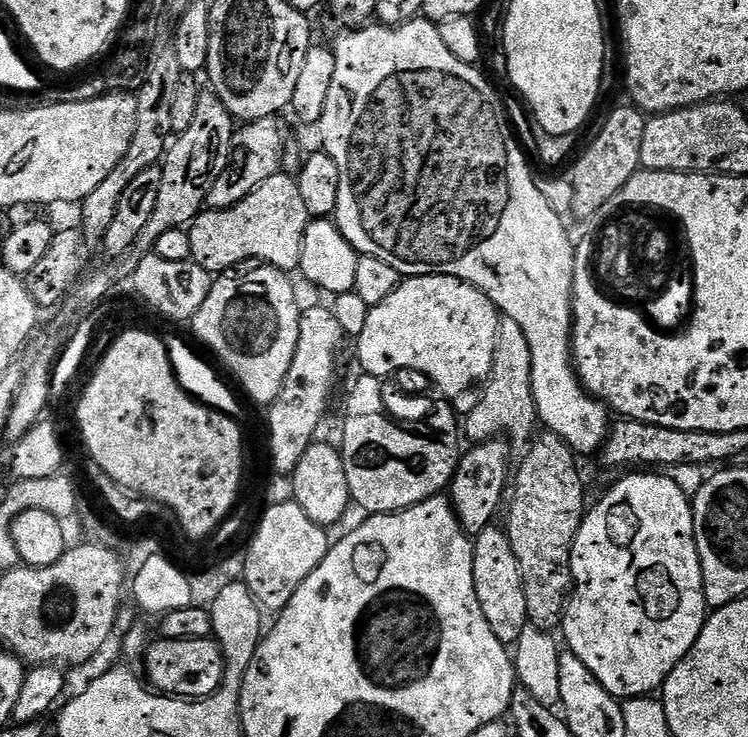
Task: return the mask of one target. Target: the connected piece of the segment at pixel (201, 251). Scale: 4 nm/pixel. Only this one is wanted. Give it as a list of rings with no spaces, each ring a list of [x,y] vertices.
[[[277,174],[266,178],[262,186],[258,186],[242,202],[238,202],[229,208],[219,210],[204,210],[192,220],[187,229],[190,238],[190,250],[192,259],[198,266],[202,266],[213,274],[224,274],[235,264],[243,260],[256,260],[252,262],[263,262],[265,265],[278,268],[281,272],[295,273],[300,267],[302,258],[302,242],[308,229],[310,217],[306,206],[302,203],[302,190],[298,190],[295,179],[288,174]]]

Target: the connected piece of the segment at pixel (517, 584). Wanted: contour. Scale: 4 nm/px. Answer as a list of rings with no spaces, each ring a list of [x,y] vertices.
[[[493,526],[478,533],[472,545],[472,561],[478,606],[482,606],[482,614],[486,614],[490,630],[494,630],[494,638],[498,638],[506,646],[515,645],[523,628],[529,623],[526,614],[526,594],[522,590],[518,562],[514,558],[507,531],[503,527]]]

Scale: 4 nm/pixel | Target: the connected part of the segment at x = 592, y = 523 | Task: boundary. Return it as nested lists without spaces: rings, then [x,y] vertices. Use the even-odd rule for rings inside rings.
[[[656,474],[660,476],[624,476],[596,505],[589,507],[584,514],[584,521],[580,524],[580,529],[576,532],[576,537],[572,543],[572,589],[568,606],[564,610],[564,622],[562,633],[564,632],[563,643],[567,651],[573,652],[598,678],[598,682],[608,693],[617,698],[635,698],[646,696],[656,691],[667,680],[678,662],[686,653],[692,649],[698,634],[702,630],[704,621],[710,615],[710,609],[704,597],[704,587],[702,586],[702,562],[698,558],[698,546],[694,538],[694,514],[692,513],[692,501],[689,496],[678,488],[669,475]]]

